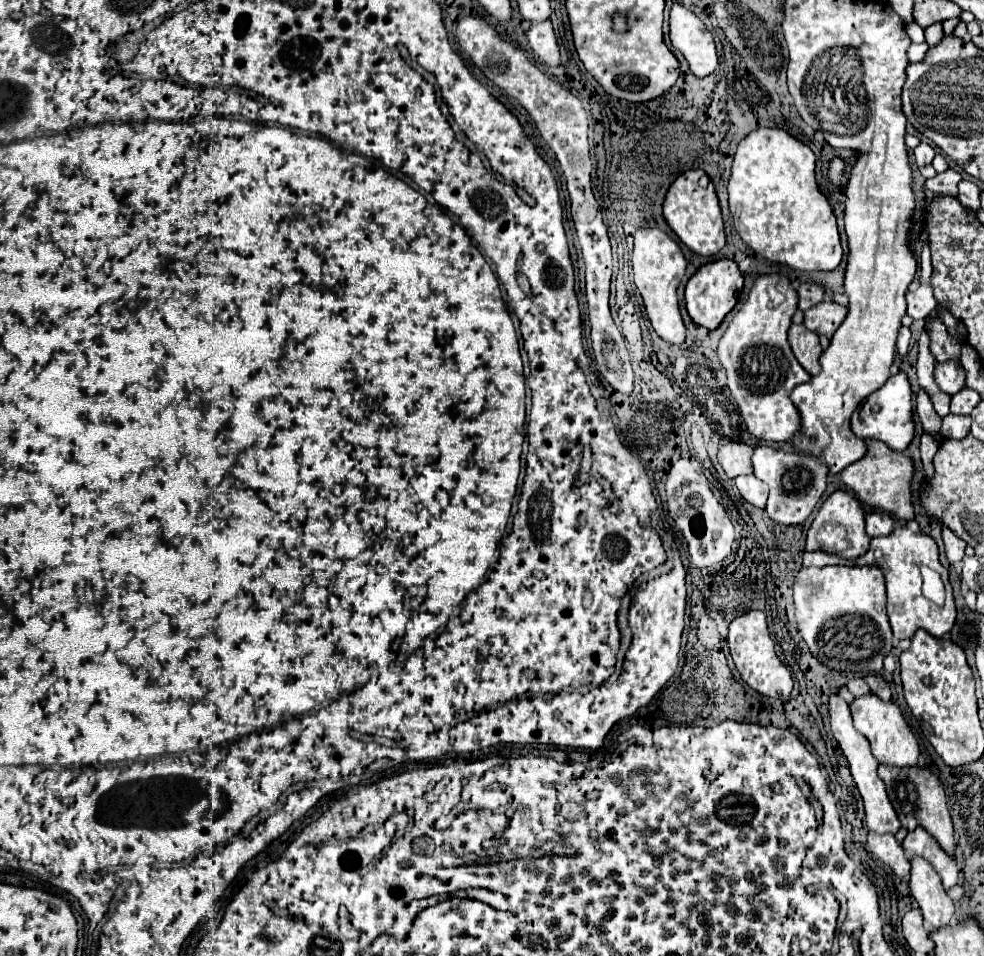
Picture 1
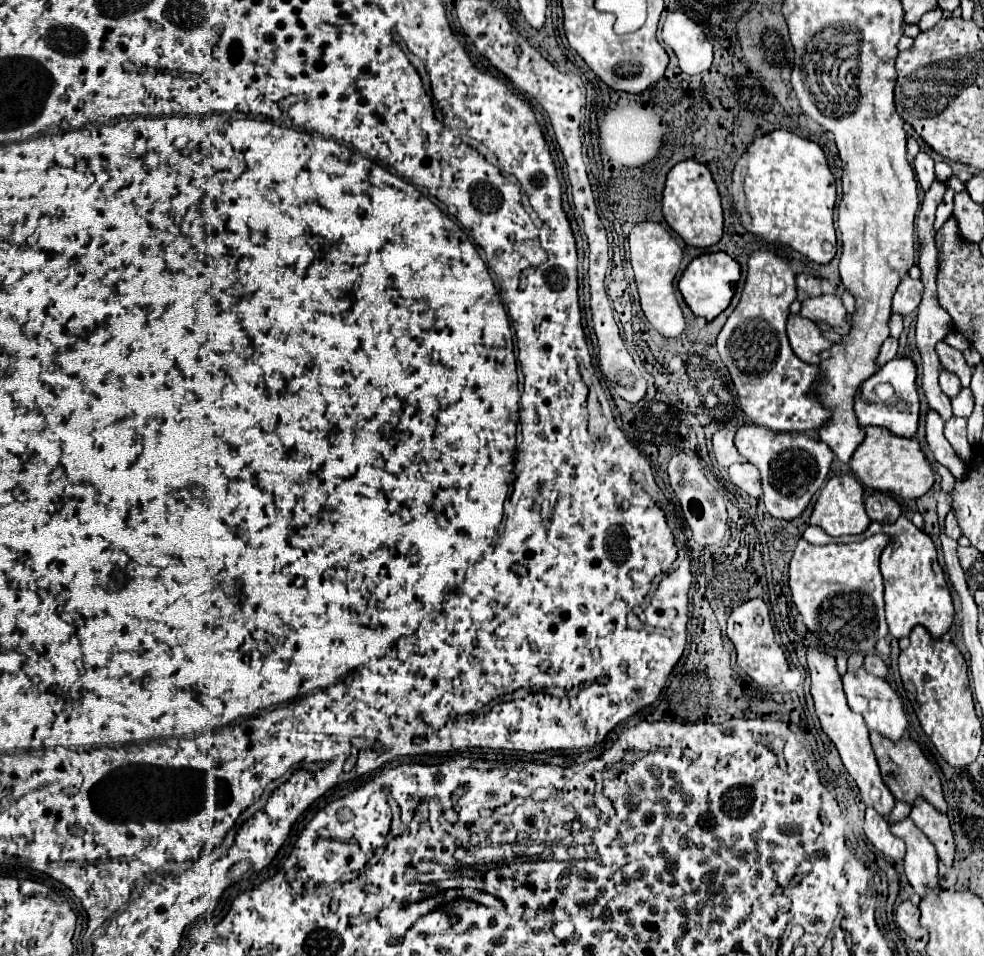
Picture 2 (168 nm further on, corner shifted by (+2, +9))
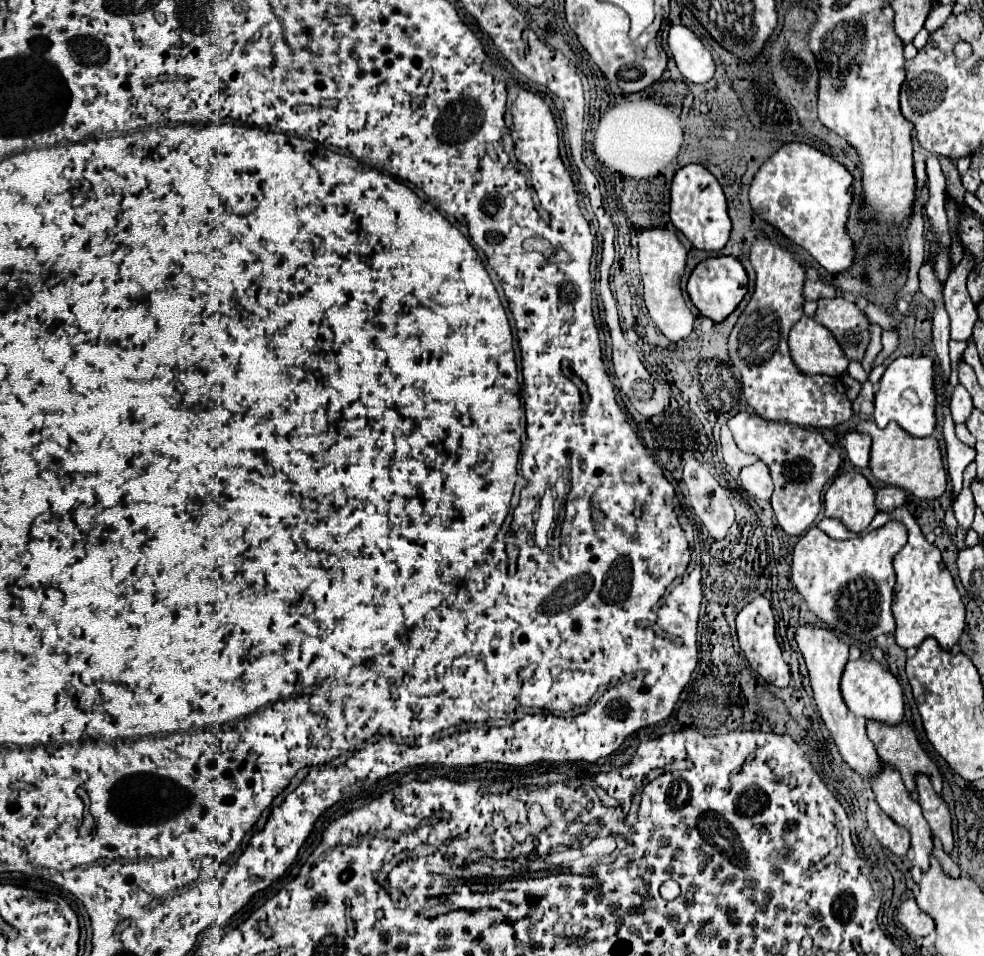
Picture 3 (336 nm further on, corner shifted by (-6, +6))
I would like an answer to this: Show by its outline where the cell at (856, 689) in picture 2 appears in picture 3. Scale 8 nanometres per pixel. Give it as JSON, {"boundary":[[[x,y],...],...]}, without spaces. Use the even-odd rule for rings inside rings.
{"boundary":[[[848,660],[844,666],[844,676],[840,680],[840,694],[848,706],[848,710],[856,716],[864,716],[868,720],[878,720],[886,724],[898,724],[904,716],[904,696],[898,680],[876,660]]]}

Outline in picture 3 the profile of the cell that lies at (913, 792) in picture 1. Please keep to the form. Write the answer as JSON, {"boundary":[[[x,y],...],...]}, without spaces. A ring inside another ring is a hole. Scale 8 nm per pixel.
{"boundary":[[[868,720],[866,730],[868,730],[870,740],[872,740],[874,746],[876,746],[876,752],[878,752],[878,756],[880,756],[880,760],[884,760],[886,764],[894,766],[894,768],[900,772],[900,776],[902,776],[902,780],[904,780],[908,792],[916,790],[914,778],[916,778],[918,772],[924,772],[924,774],[930,778],[930,782],[932,782],[932,786],[934,786],[936,792],[942,790],[942,776],[940,776],[936,764],[934,764],[934,762],[928,758],[928,754],[922,750],[920,742],[916,740],[914,730],[908,726],[906,720],[900,722],[900,724],[896,724],[896,728],[888,728],[888,724],[876,724],[874,720]]]}

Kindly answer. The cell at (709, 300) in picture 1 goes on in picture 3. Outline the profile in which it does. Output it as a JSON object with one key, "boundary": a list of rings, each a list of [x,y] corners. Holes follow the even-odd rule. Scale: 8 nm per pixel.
{"boundary":[[[714,256],[714,258],[708,258],[708,260],[700,262],[692,270],[686,290],[690,294],[692,304],[700,310],[702,316],[706,316],[714,322],[722,322],[742,302],[742,298],[746,294],[746,284],[748,284],[746,270],[736,258],[732,258],[732,256]]]}

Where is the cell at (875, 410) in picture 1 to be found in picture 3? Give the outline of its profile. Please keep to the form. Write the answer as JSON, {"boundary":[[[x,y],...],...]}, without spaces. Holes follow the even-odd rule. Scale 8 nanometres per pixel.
{"boundary":[[[900,356],[890,362],[880,380],[874,406],[874,420],[878,428],[884,428],[890,420],[896,420],[912,436],[930,436],[936,428],[934,360],[928,356]]]}

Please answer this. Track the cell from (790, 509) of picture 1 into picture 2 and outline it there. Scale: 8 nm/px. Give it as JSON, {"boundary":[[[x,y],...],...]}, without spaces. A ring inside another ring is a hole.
{"boundary":[[[742,425],[736,431],[736,449],[740,451],[742,457],[746,457],[746,461],[756,465],[758,471],[762,473],[762,489],[764,489],[762,497],[768,513],[772,517],[786,519],[786,521],[792,521],[808,507],[814,493],[824,485],[826,475],[830,471],[830,463],[834,459],[834,455],[830,457],[830,447],[818,439],[810,439],[804,433],[776,433],[758,425]]]}

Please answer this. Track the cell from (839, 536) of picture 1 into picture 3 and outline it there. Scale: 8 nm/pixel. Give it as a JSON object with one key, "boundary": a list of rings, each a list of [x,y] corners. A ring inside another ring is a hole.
{"boundary":[[[844,472],[830,484],[824,508],[828,518],[842,520],[852,532],[862,532],[876,514],[874,490],[862,474]]]}

